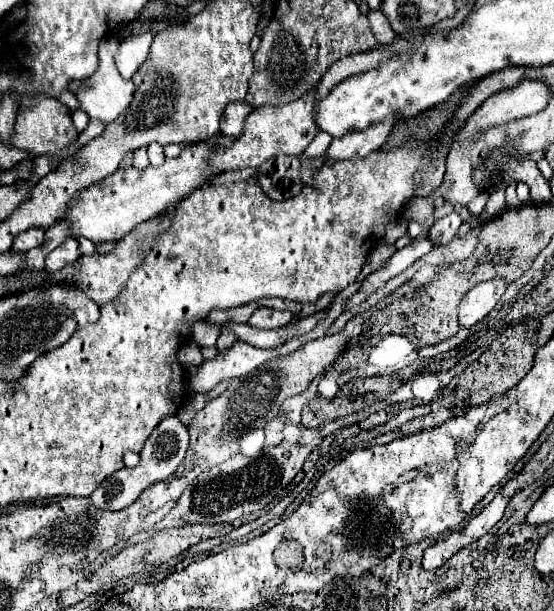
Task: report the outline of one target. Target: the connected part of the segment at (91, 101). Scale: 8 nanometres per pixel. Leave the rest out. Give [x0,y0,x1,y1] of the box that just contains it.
[75,37,135,123]

